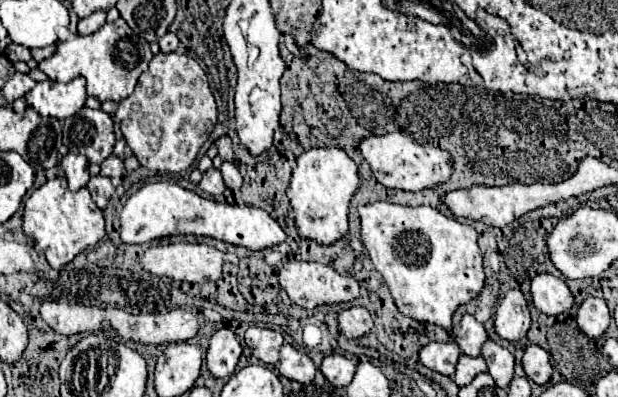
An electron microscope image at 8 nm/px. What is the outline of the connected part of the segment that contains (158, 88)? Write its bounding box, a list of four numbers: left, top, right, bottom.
[115,52,217,172]

